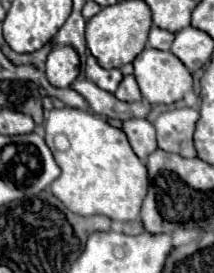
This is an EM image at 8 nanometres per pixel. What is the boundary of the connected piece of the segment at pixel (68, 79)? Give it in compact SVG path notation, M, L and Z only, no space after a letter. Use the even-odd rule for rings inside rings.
M56 45L46 59L46 77L54 87L70 87L80 75L80 57L70 45Z

